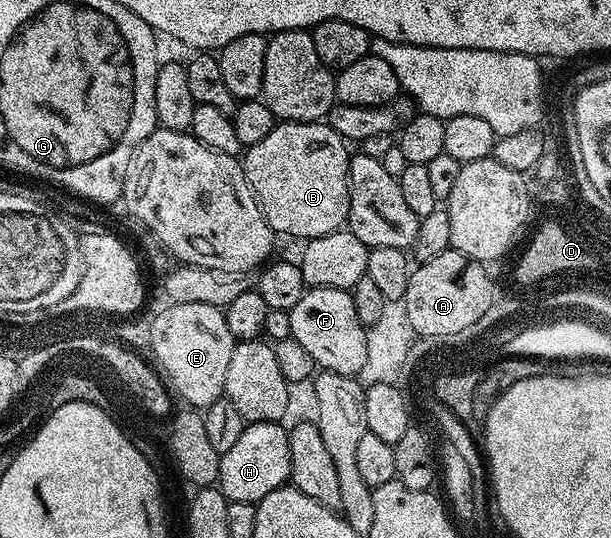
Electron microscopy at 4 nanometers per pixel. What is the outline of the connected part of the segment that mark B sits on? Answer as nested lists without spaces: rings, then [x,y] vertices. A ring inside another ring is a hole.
[[[318,121],[276,123],[273,131],[269,131],[269,135],[261,139],[261,143],[246,146],[241,157],[245,179],[259,200],[272,234],[284,233],[287,237],[310,239],[329,235],[344,228],[351,198],[349,163],[352,154],[347,153],[347,149],[348,142],[344,141],[341,135],[337,135],[337,131],[333,131],[330,125]]]

